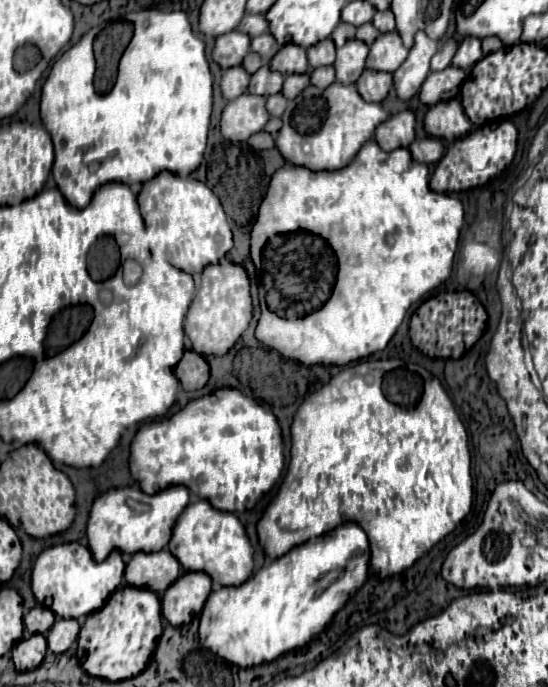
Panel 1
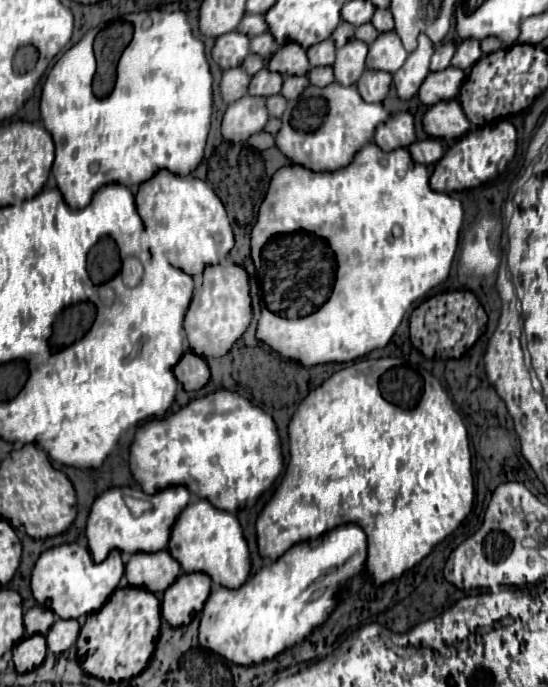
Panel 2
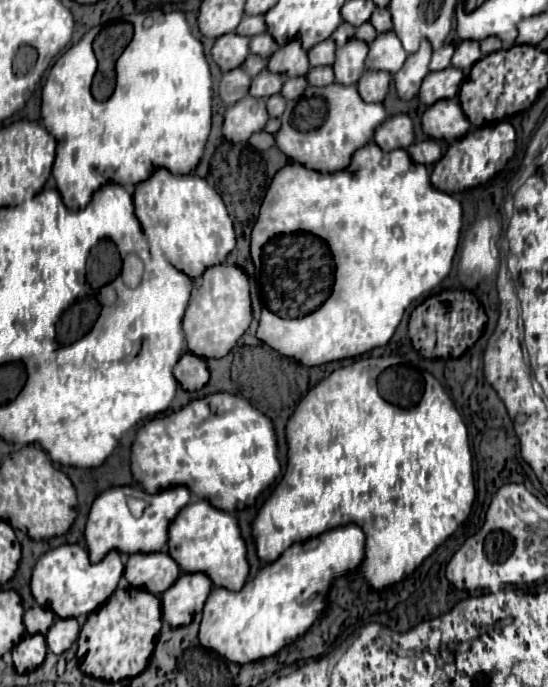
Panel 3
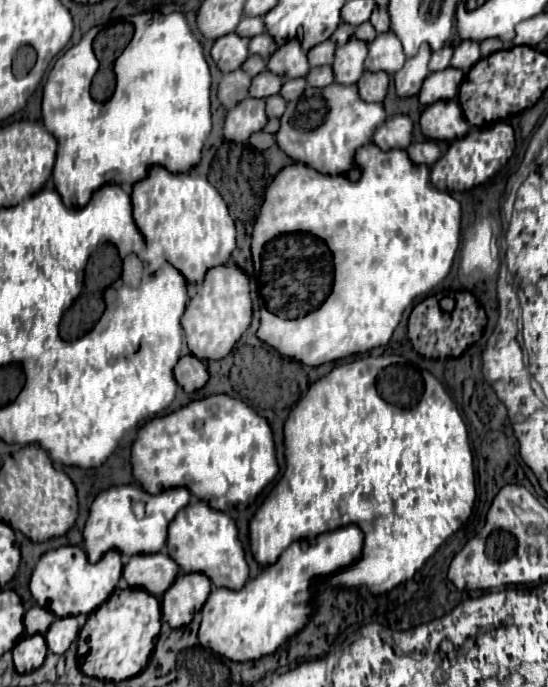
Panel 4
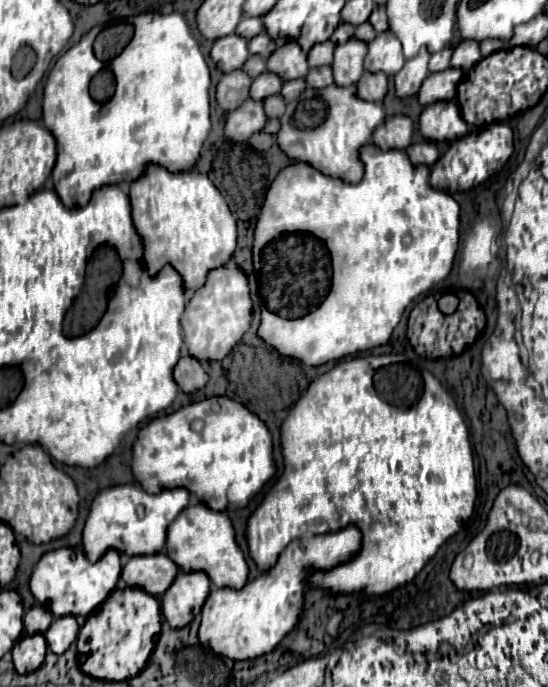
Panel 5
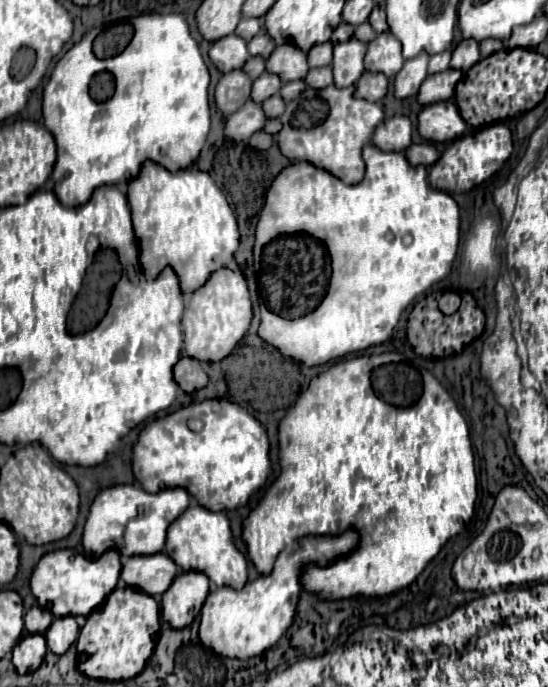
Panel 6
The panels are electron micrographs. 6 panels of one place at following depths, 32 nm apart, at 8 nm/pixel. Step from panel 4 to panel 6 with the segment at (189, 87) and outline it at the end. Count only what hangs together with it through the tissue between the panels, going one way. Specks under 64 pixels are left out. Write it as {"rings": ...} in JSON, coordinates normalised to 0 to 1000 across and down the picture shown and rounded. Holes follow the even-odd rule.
{"rings":[[[259,20],[241,26],[245,55],[230,73],[208,84],[179,87],[170,77],[172,55],[184,47],[173,41],[153,49],[153,55],[135,64],[95,102],[88,122],[80,125],[80,183],[95,192],[106,213],[106,233],[95,250],[99,282],[117,300],[157,297],[164,279],[190,268],[237,265],[263,233],[281,233],[310,250],[343,245],[365,224],[372,204],[383,189],[380,163],[380,125],[383,111],[365,79],[358,58],[347,52],[339,26],[332,20]],[[197,102],[208,108],[212,131],[190,146],[175,148],[161,137],[161,122],[172,108]]]}

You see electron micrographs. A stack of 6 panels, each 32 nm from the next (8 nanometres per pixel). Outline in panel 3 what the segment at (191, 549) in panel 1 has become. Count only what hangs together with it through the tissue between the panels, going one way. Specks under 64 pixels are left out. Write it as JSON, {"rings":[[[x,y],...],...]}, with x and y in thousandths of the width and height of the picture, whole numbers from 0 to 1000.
{"rings":[[[376,728],[336,737],[307,769],[307,806],[325,818],[332,833],[372,833],[391,853],[434,859],[445,853],[456,824],[449,815],[449,792],[427,751],[387,739]]]}

